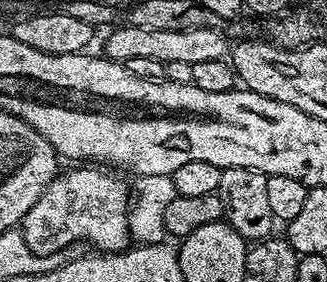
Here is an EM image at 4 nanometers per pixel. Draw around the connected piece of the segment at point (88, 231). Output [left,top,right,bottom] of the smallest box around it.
[19,166,131,254]

